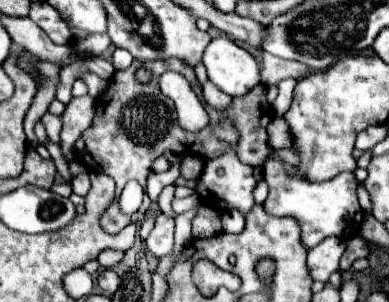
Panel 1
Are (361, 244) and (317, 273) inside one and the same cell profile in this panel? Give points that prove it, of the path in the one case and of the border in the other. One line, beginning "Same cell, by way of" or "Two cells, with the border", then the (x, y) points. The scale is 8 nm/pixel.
Two cells, with the border (340, 270), (340, 260), (347, 246), (346, 240)

